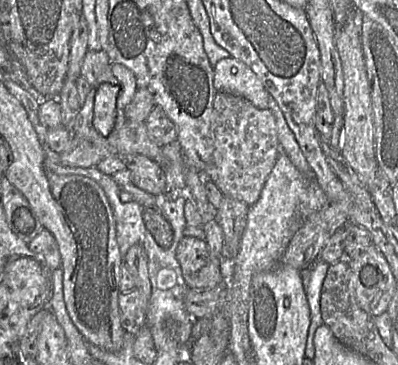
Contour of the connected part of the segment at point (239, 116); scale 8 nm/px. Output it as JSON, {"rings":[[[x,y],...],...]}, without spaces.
{"rings":[[[218,91],[213,102],[210,132],[214,150],[205,171],[207,179],[221,190],[224,197],[253,205],[282,151],[273,113],[269,108],[258,109],[239,95]]]}

